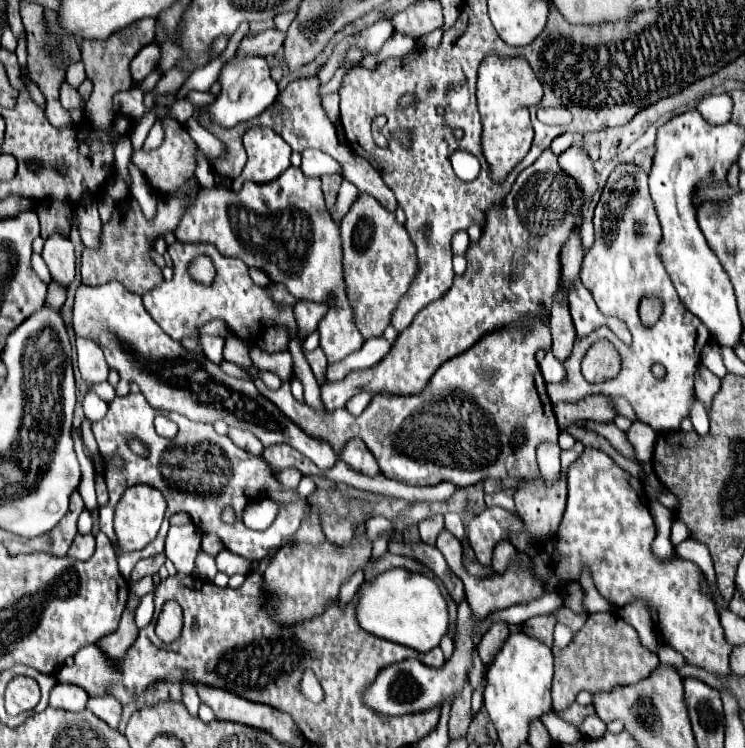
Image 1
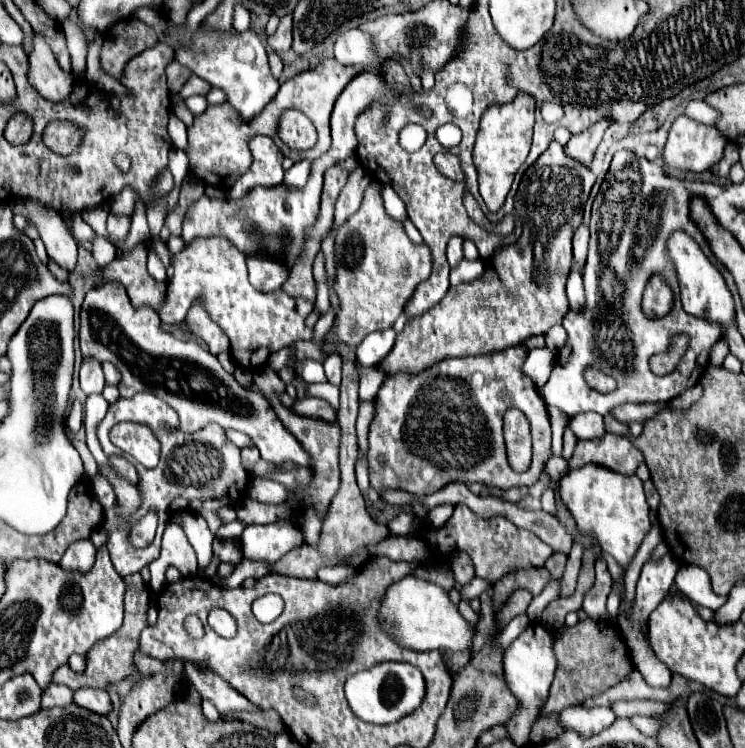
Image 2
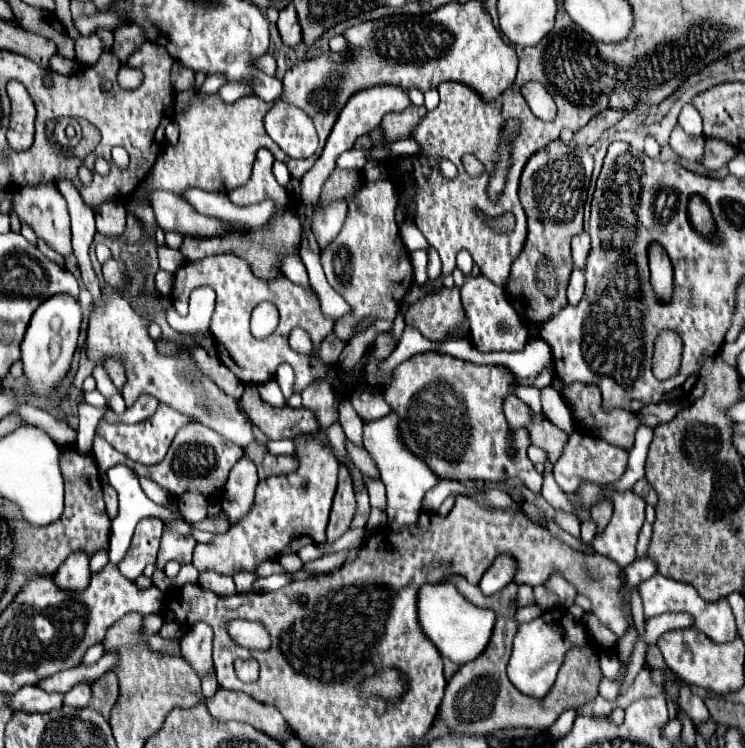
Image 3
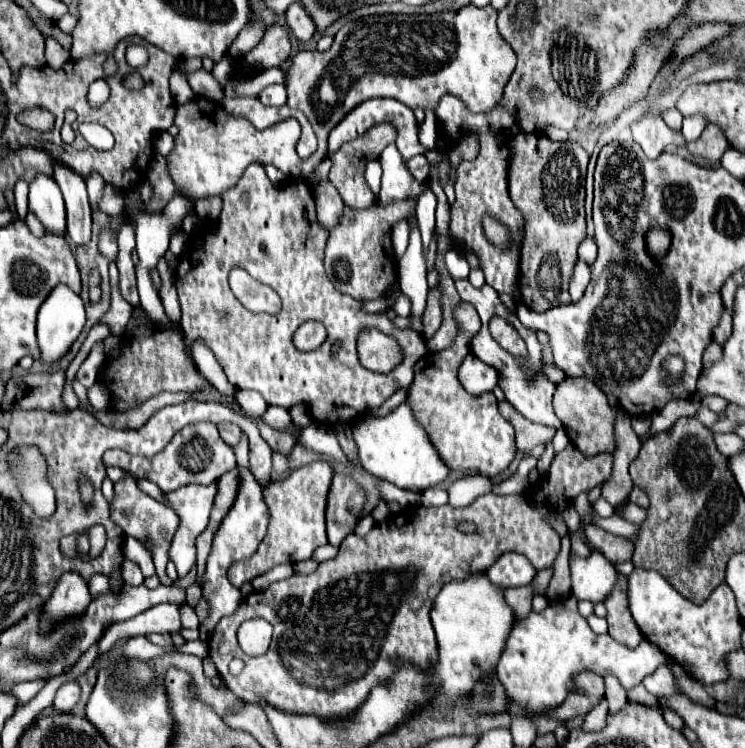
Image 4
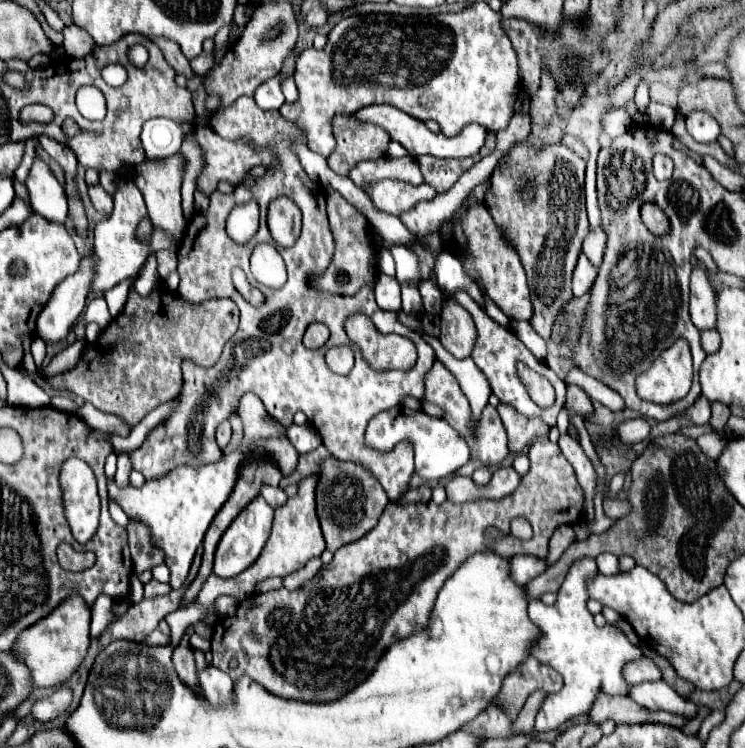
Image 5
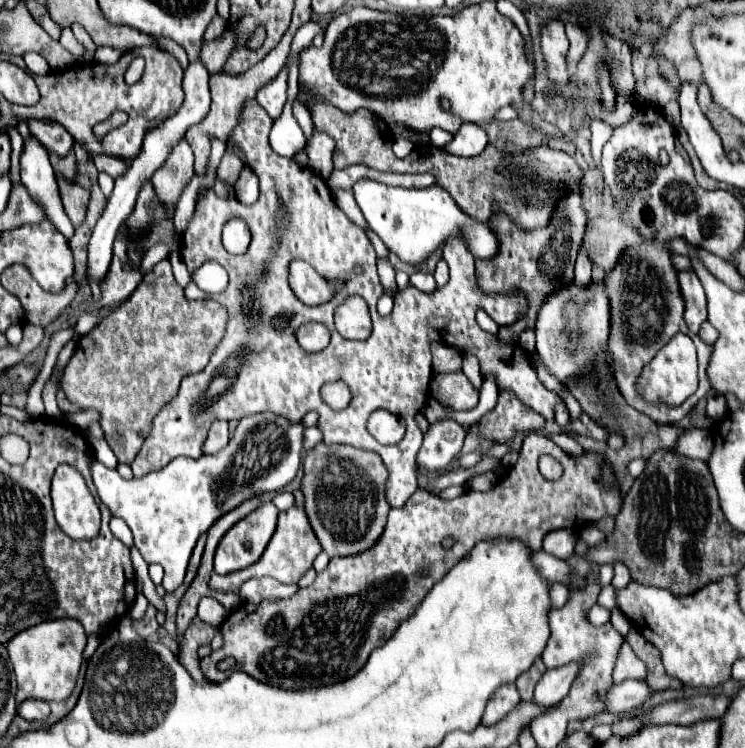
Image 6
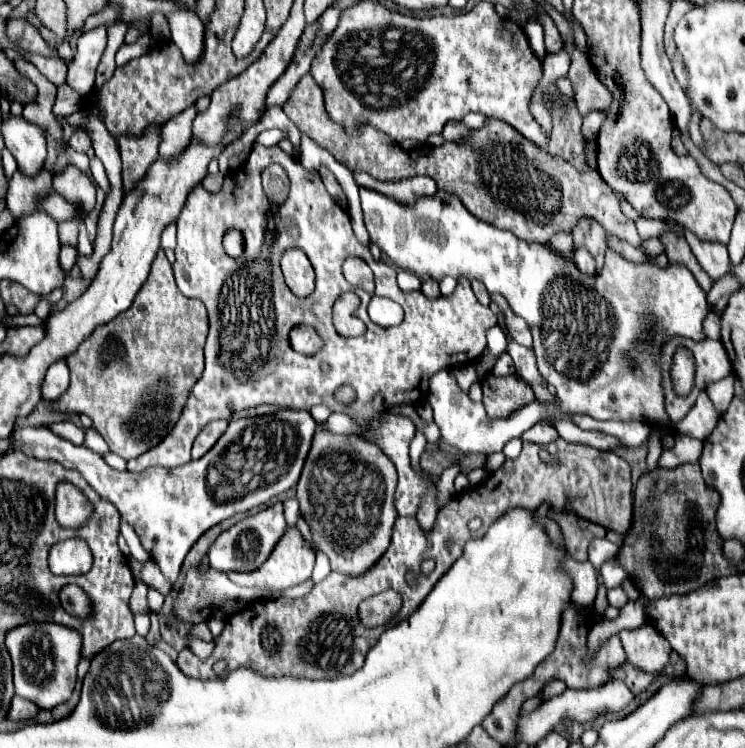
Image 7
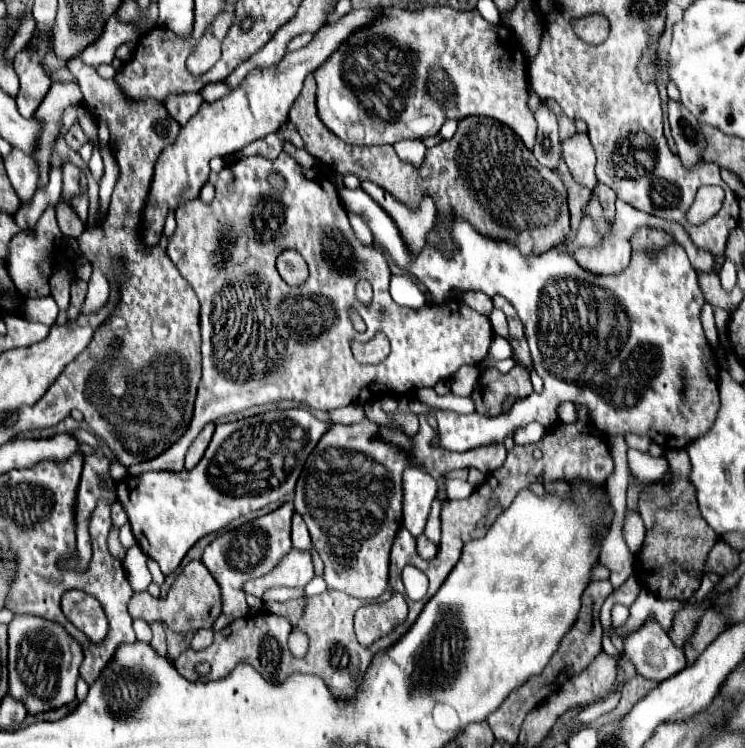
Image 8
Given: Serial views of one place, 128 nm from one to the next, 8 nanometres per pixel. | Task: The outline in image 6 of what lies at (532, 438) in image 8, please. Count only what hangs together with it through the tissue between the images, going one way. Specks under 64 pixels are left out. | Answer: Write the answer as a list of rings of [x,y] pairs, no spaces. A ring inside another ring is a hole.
[[[552,434],[550,438],[570,456],[582,456],[584,454],[584,448],[574,438],[570,438],[568,434]]]

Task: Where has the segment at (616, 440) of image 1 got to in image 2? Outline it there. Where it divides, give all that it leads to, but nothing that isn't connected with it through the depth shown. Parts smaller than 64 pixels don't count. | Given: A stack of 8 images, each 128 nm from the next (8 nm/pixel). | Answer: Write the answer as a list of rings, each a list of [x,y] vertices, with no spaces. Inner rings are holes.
[[[584,412],[576,414],[576,418],[570,418],[570,430],[576,432],[576,438],[580,440],[590,440],[590,438],[600,438],[606,434],[604,426],[604,416],[596,412]]]

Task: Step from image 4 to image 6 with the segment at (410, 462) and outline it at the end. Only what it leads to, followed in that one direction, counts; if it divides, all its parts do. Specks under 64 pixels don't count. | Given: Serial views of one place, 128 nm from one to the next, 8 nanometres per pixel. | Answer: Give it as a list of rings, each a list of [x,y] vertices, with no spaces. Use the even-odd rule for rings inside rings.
[[[376,410],[368,420],[368,432],[380,444],[396,444],[406,432],[406,422],[398,414],[392,414],[388,410]],[[454,420],[430,424],[418,454],[418,466],[428,472],[444,472],[460,456],[466,432]]]

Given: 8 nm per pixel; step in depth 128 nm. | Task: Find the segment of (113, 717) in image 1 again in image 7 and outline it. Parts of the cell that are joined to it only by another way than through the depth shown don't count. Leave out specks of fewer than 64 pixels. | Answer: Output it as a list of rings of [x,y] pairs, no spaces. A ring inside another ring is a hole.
[[[14,696],[12,698],[12,706],[10,706],[10,712],[8,712],[8,718],[10,720],[16,720],[16,722],[28,722],[28,720],[34,720],[38,716],[40,708],[30,702],[30,700],[24,700],[24,698],[18,698]]]

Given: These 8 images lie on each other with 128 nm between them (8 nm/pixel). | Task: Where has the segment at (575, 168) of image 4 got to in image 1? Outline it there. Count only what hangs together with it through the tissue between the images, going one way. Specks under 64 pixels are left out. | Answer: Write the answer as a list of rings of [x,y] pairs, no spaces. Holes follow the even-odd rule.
[[[544,150],[544,154],[530,168],[518,174],[514,186],[510,188],[502,204],[496,204],[486,210],[482,236],[478,242],[472,242],[470,248],[466,250],[466,260],[468,260],[466,272],[454,278],[454,284],[440,300],[428,304],[424,310],[416,314],[412,324],[398,334],[390,354],[380,364],[368,370],[350,372],[342,380],[322,384],[322,402],[326,410],[332,412],[336,408],[344,408],[344,402],[348,402],[352,396],[360,392],[370,392],[372,396],[420,394],[420,390],[424,392],[428,380],[446,360],[468,350],[482,334],[488,334],[488,330],[496,330],[500,326],[518,322],[526,314],[538,314],[540,306],[546,306],[546,310],[550,310],[552,296],[560,286],[560,260],[558,260],[560,246],[564,244],[564,238],[568,236],[568,230],[576,220],[576,214],[580,212],[580,202],[582,202],[582,194],[576,182],[572,182],[572,178],[568,178],[568,174],[560,170],[556,156],[550,150]]]

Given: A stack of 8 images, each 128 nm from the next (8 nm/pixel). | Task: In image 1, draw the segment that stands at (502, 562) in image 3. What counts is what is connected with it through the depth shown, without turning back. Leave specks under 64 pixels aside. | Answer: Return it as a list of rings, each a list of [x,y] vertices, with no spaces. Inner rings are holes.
[[[562,592],[544,594],[544,598],[538,598],[536,602],[530,602],[530,606],[514,606],[514,608],[508,608],[508,610],[496,610],[490,616],[486,616],[484,620],[474,620],[472,610],[470,610],[468,602],[464,600],[458,606],[458,620],[456,620],[456,632],[454,632],[454,654],[444,662],[444,666],[432,668],[432,666],[426,666],[426,664],[422,664],[414,658],[396,662],[392,666],[384,668],[378,674],[376,682],[366,690],[364,698],[376,712],[388,714],[388,716],[424,712],[424,710],[432,710],[432,708],[442,708],[444,704],[452,704],[460,696],[464,684],[468,682],[472,656],[476,652],[476,644],[472,640],[474,634],[484,636],[488,632],[488,626],[492,626],[498,620],[506,620],[508,624],[520,624],[520,622],[526,622],[528,618],[532,618],[536,614],[550,614],[550,612],[558,610],[562,604],[564,604]]]

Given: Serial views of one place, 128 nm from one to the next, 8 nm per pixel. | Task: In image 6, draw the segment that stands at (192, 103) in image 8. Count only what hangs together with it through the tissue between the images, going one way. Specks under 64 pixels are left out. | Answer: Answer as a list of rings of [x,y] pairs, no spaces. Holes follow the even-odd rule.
[[[184,140],[180,142],[180,146],[176,146],[176,150],[172,150],[172,158],[168,158],[168,162],[164,162],[162,168],[158,168],[150,178],[156,198],[170,218],[174,216],[174,208],[182,196],[182,190],[194,176],[192,164],[194,164],[194,154],[188,142]]]

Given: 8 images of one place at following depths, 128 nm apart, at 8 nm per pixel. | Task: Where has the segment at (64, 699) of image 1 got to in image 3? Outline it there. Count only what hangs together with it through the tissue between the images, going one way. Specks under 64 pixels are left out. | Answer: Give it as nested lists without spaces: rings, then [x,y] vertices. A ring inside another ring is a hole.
[[[24,686],[20,692],[12,694],[12,702],[16,702],[16,710],[24,712],[48,712],[60,708],[64,704],[64,694],[48,694],[38,686]]]

